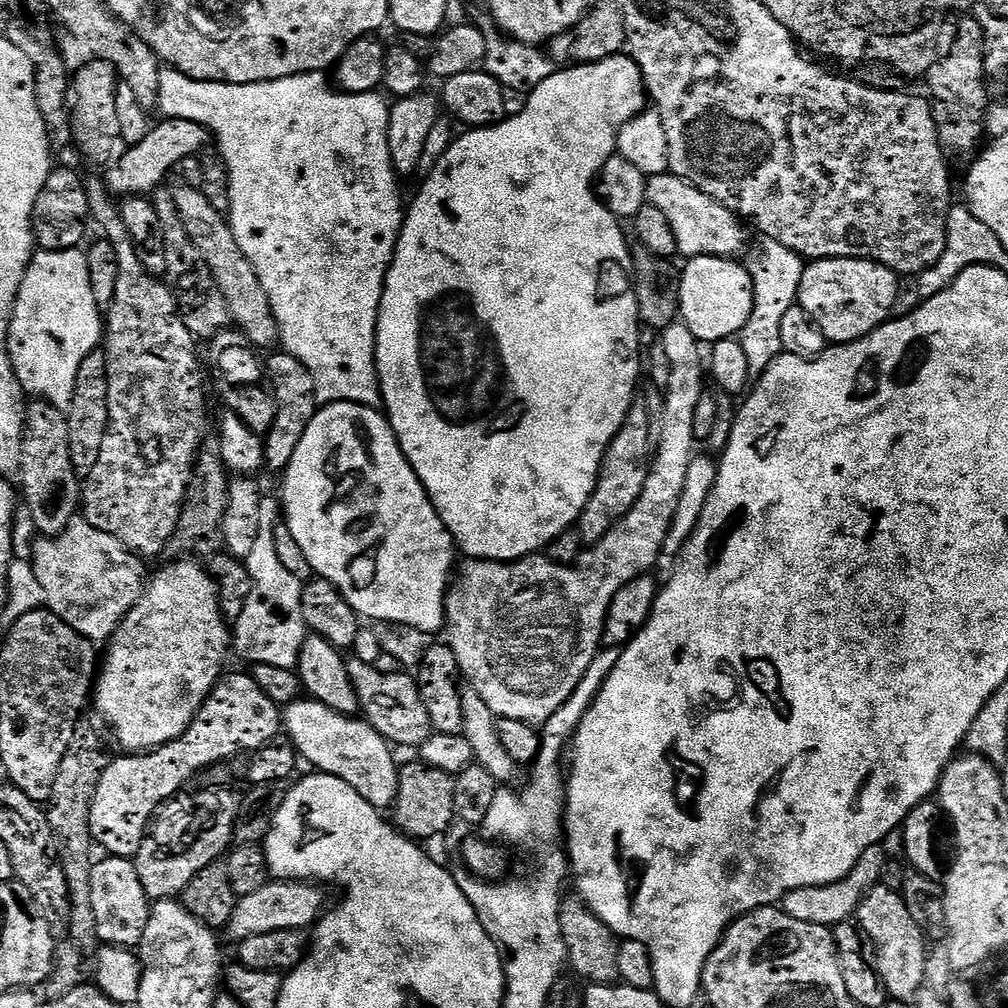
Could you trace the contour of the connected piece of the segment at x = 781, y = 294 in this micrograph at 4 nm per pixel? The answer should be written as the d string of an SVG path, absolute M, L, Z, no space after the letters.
M767 238L761 241L756 253L746 260L746 267L753 280L753 309L738 335L742 350L746 350L746 362L750 362L750 374L753 378L759 378L768 369L770 362L774 362L774 358L784 352L782 318L786 310L797 307L802 274L806 267L805 257L782 246L782 242Z

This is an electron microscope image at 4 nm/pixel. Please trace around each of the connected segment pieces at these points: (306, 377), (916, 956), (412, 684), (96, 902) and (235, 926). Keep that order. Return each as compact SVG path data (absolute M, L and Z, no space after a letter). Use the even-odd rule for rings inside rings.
M276 350L271 353L268 360L267 383L277 394L277 412L274 426L263 437L264 463L267 471L283 473L290 466L290 458L294 458L294 450L298 450L298 442L302 442L302 434L306 434L306 426L314 418L318 407L316 399L316 379L288 352ZM273 355L273 356L272 356Z
M883 886L871 888L858 906L854 920L875 945L878 974L884 979L884 989L889 997L893 1001L915 1001L926 984L924 967L929 949L924 948L925 929L915 924L901 893Z
M355 656L348 660L347 672L358 694L363 717L389 743L397 747L400 745L420 748L434 734L421 691L418 690L416 679L411 673L401 670L394 674L383 674L375 664L362 662Z
M108 856L103 859L97 859L93 863L90 874L90 906L94 906L96 933L101 945L135 949L146 930L146 922L152 917L152 904L146 890L142 890L142 882L138 879L138 870L131 859L122 856Z
M273 879L262 890L237 899L234 914L230 918L226 935L233 942L254 938L254 934L270 934L274 930L308 930L315 925L325 911L323 887L303 880Z

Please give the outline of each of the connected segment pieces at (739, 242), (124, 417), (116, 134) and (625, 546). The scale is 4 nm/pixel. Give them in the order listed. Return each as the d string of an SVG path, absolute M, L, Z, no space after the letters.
M665 174L649 176L646 186L648 204L657 207L666 216L674 238L677 240L677 253L684 258L696 256L722 256L736 258L744 248L744 228L741 217L722 206L714 198L702 194L692 184L682 178Z
M89 175L84 189L88 195L91 219L104 224L103 235L118 254L118 290L114 290L112 305L106 309L106 327L102 332L110 422L94 470L87 472L82 480L82 516L95 529L118 538L133 555L149 558L158 555L166 544L169 545L178 526L188 479L206 444L208 396L204 393L205 373L202 371L201 357L200 360L196 357L197 341L180 320L171 288L163 279L149 274L138 260L135 244L120 217L121 209L109 192L107 183L101 177L99 180Z
M104 61L84 64L70 80L70 121L75 139L80 140L80 152L92 164L111 165L126 147L122 130L118 127L118 113L114 106L118 73Z
M677 322L663 329L662 341L666 348L666 355L670 358L669 386L664 393L667 407L666 430L663 431L659 445L651 457L646 486L644 487L643 494L638 498L638 502L634 502L634 506L628 513L598 543L581 552L574 566L570 564L556 564L544 554L527 556L524 560L509 561L474 560L468 558L463 561L465 564L461 568L459 565L455 569L454 575L451 577L450 587L444 601L446 633L448 632L449 636L447 636L447 639L450 641L454 654L458 658L458 666L463 679L467 681L471 688L478 690L478 694L482 694L482 699L486 701L486 706L490 706L490 710L494 710L496 717L501 720L518 718L522 722L533 726L545 724L550 718L550 714L554 714L554 710L558 710L558 706L562 706L562 702L566 702L566 698L570 698L570 694L574 694L574 686L578 686L578 682L582 682L582 674L586 674L590 662L594 662L596 653L601 651L606 614L610 610L610 602L614 602L614 594L618 594L618 590L622 590L622 586L626 586L626 582L630 582L635 576L649 575L659 565L660 554L664 551L666 534L670 534L670 522L674 522L674 510L680 508L678 506L678 498L682 498L682 486L686 486L686 470L690 466L694 455L692 446L694 446L695 441L695 408L698 406L699 399L706 395L706 388L704 388L704 360L700 357L700 349L702 348L687 325L683 322Z

